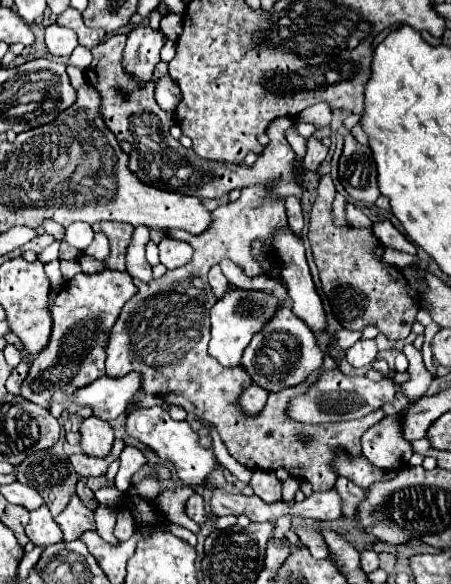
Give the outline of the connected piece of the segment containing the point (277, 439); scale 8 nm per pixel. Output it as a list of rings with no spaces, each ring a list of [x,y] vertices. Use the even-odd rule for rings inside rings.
[[[251,186],[241,190],[241,198],[235,202],[229,202],[225,206],[217,206],[211,212],[211,224],[203,234],[187,234],[185,230],[169,230],[167,234],[171,238],[179,238],[183,242],[189,242],[195,248],[193,260],[177,270],[169,270],[163,278],[151,280],[149,284],[143,284],[135,280],[139,292],[123,306],[117,322],[113,324],[109,332],[109,344],[107,344],[107,360],[105,360],[105,374],[109,378],[123,378],[129,372],[137,372],[141,376],[141,390],[143,394],[157,394],[163,398],[163,404],[167,406],[181,406],[187,412],[193,412],[195,416],[201,416],[205,422],[213,424],[215,430],[219,432],[223,444],[227,446],[229,454],[249,470],[269,470],[275,472],[279,468],[285,468],[293,478],[303,478],[313,486],[313,492],[325,492],[331,490],[339,478],[339,474],[333,470],[333,462],[337,458],[337,450],[345,452],[349,458],[357,458],[361,454],[361,444],[359,438],[361,434],[377,424],[385,414],[383,410],[375,410],[359,420],[349,420],[349,422],[323,423],[323,424],[301,424],[289,418],[289,402],[295,396],[303,396],[309,384],[301,384],[297,388],[287,388],[283,392],[271,392],[267,406],[255,414],[247,416],[239,408],[237,400],[243,394],[243,390],[249,386],[249,376],[241,366],[235,368],[223,368],[215,362],[215,358],[209,356],[207,344],[209,344],[209,310],[217,302],[217,298],[211,294],[209,284],[207,284],[207,272],[211,266],[219,264],[223,258],[231,258],[237,262],[247,276],[263,275],[264,270],[253,256],[253,242],[263,240],[265,242],[265,254],[273,254],[273,234],[281,228],[287,228],[287,214],[285,214],[285,204],[283,202],[267,202],[271,186]],[[297,432],[305,432],[311,436],[311,444],[303,446],[297,442]]]

